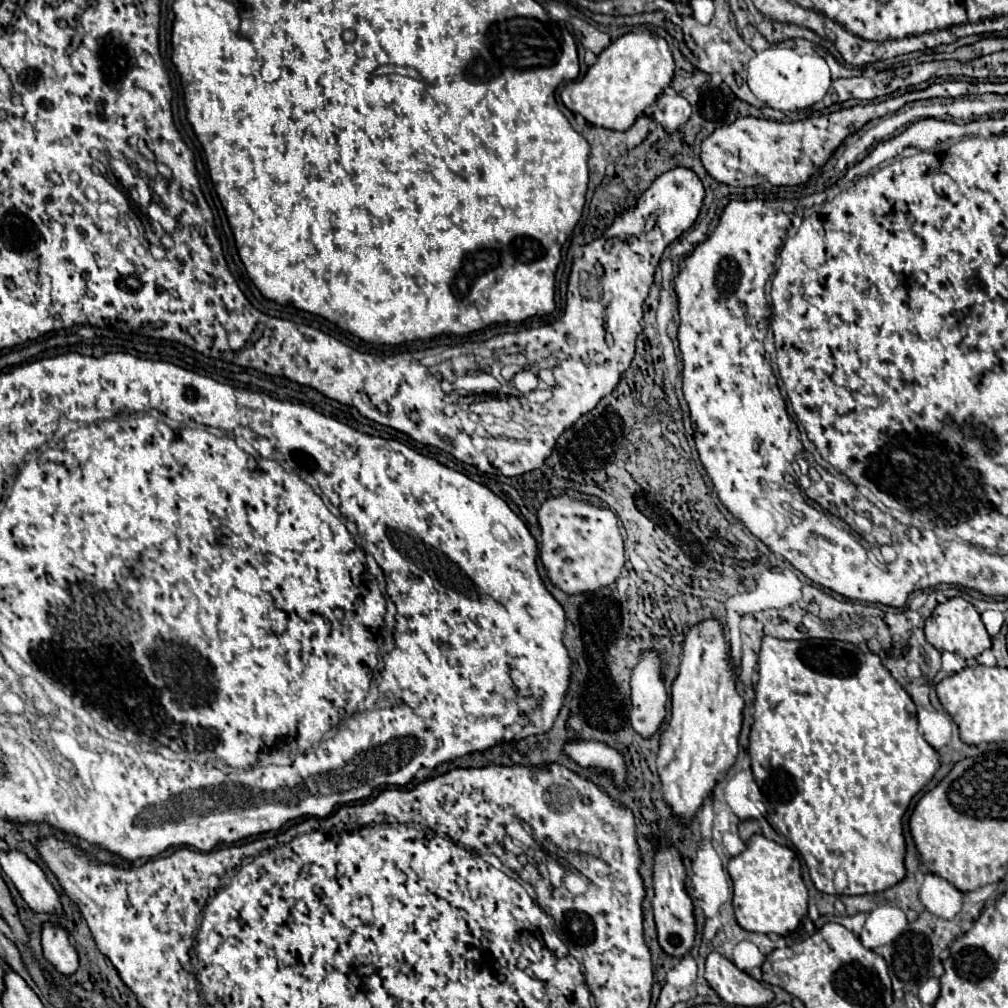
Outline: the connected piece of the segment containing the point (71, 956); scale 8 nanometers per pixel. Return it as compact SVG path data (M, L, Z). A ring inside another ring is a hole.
M44 924L42 928L42 952L44 958L62 976L72 976L78 970L78 954L70 946L68 932L56 924Z

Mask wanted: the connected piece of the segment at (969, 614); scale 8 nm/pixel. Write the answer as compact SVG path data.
M950 598L944 604L938 604L932 612L932 616L926 620L926 640L940 652L948 650L954 652L966 660L980 656L984 650L988 650L992 646L990 636L980 620L980 614L976 612L976 608L964 600L964 598Z

